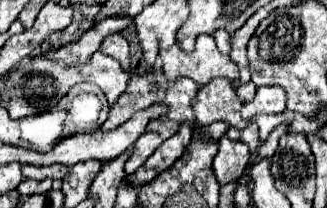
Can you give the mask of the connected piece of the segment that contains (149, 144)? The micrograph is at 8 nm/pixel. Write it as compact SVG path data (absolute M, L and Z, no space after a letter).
M148 131L146 135L142 135L136 143L134 143L134 149L132 149L132 157L126 161L126 173L132 175L140 165L146 163L146 159L162 145L162 137L158 133L152 133Z

